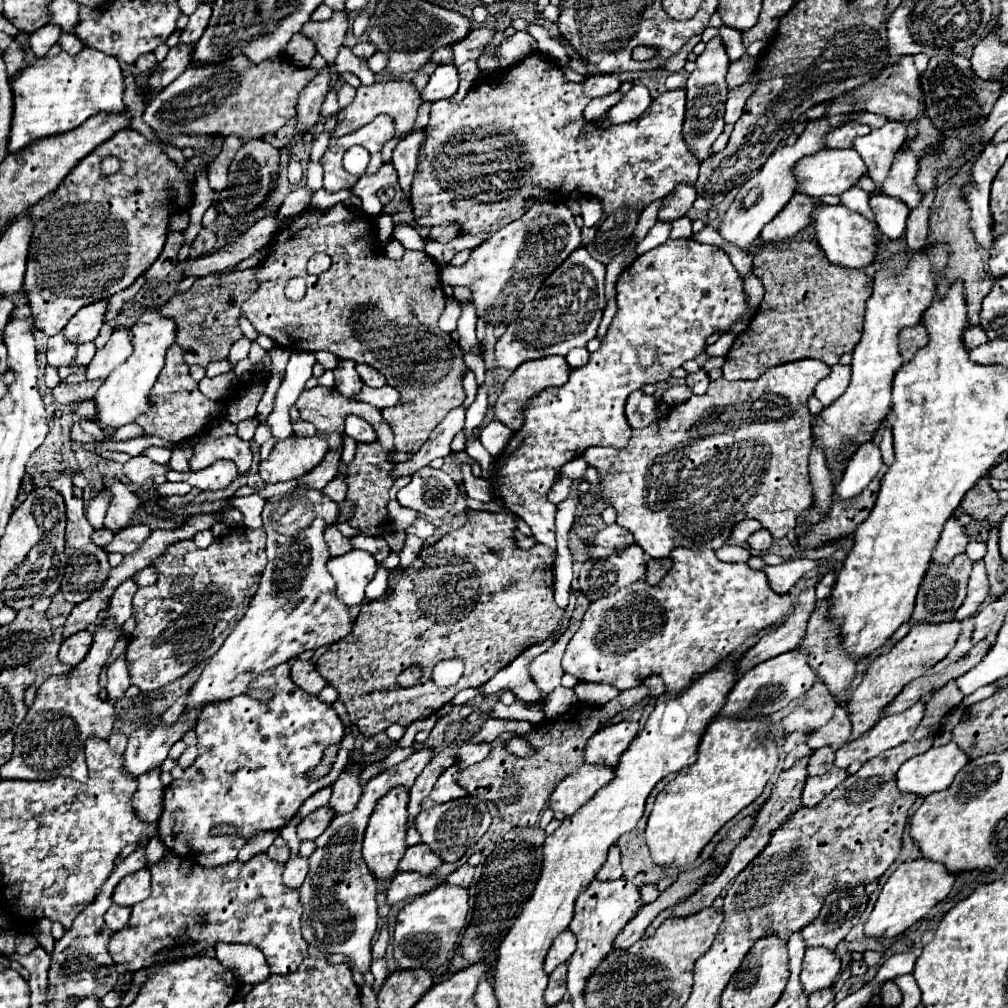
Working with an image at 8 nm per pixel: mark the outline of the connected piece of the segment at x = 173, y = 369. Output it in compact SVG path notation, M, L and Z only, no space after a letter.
M171 346L165 356L165 366L161 376L157 378L155 386L151 388L151 404L153 408L143 414L143 418L137 418L137 424L153 436L159 436L171 444L181 444L183 440L189 440L197 436L197 432L203 430L203 426L211 424L211 420L229 420L229 422L239 422L247 418L255 418L257 414L257 404L265 392L265 380L253 378L253 386L239 390L233 398L229 400L209 400L203 396L197 388L197 382L189 376L189 366L185 362L179 364L179 350Z

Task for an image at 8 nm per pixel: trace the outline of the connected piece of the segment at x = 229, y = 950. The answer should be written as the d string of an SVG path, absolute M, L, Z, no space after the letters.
M217 942L215 956L219 956L219 962L223 962L223 966L231 966L231 970L235 970L235 976L243 984L259 984L271 974L261 950L255 950L253 946Z

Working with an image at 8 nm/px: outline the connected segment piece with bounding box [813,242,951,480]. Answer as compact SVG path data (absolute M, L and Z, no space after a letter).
M933 242L917 252L911 252L909 248L899 250L881 262L881 270L877 270L873 278L873 294L867 300L863 334L853 350L851 384L841 398L823 410L823 418L813 430L813 438L819 438L825 450L833 480L839 480L847 458L855 452L851 446L849 452L839 454L843 440L851 440L855 444L869 442L879 428L879 422L889 414L893 374L903 364L897 350L897 334L903 326L915 326L921 322L923 310L937 296L937 278L945 272L949 254L947 242Z

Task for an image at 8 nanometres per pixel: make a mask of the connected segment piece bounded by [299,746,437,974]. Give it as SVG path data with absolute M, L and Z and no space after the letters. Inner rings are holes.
M423 746L415 750L409 758L403 762L383 770L381 774L373 776L363 786L363 798L359 800L359 806L351 814L337 814L329 828L315 840L317 848L309 856L309 872L299 888L301 904L303 904L303 916L301 916L301 934L305 942L309 944L309 950L329 950L337 952L349 958L349 966L353 972L365 974L371 968L371 938L377 932L377 902L375 902L375 876L367 868L361 856L361 842L363 842L363 830L367 826L367 814L371 814L371 808L375 806L377 798L387 794L391 786L413 786L415 778L421 774L421 770L437 756L433 746ZM329 902L337 902L339 914L345 916L329 916Z

